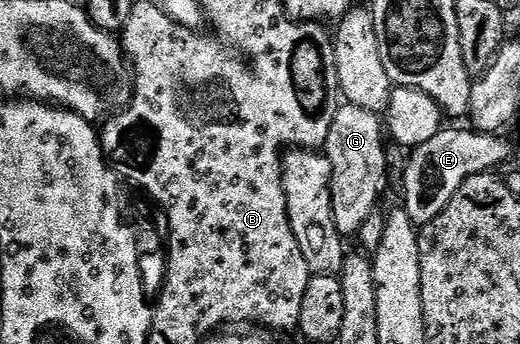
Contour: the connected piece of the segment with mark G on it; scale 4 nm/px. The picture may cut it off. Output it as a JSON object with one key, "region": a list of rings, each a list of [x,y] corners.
{"region":[[[341,104],[332,116],[332,126],[328,141],[322,147],[323,152],[332,164],[332,206],[334,207],[334,223],[342,235],[359,234],[360,228],[372,214],[377,212],[376,204],[380,201],[380,192],[384,189],[384,180],[388,177],[388,153],[384,150],[386,129],[379,113],[371,113],[357,105]]]}

